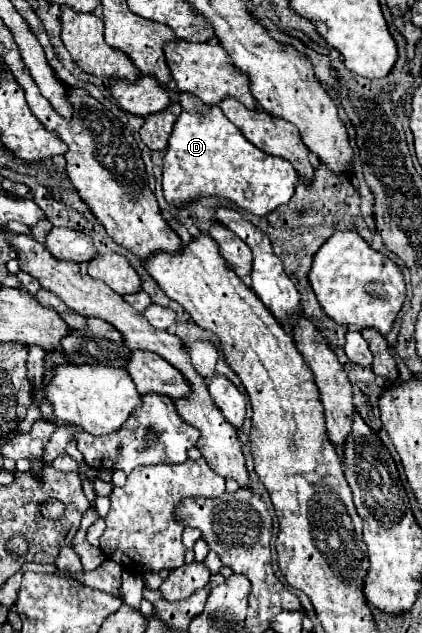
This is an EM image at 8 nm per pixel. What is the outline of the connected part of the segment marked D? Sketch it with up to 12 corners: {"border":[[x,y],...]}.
{"border":[[180,93],[162,173],[168,205],[220,197],[266,217],[294,167],[220,107]]}

